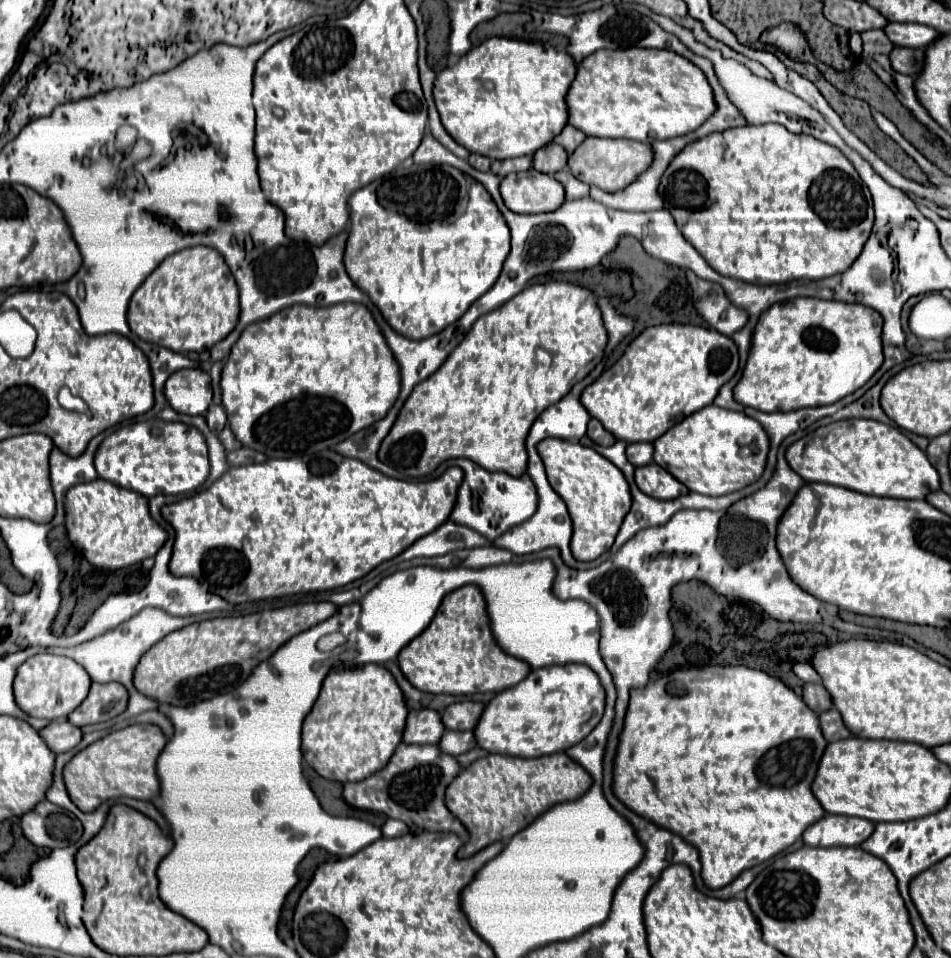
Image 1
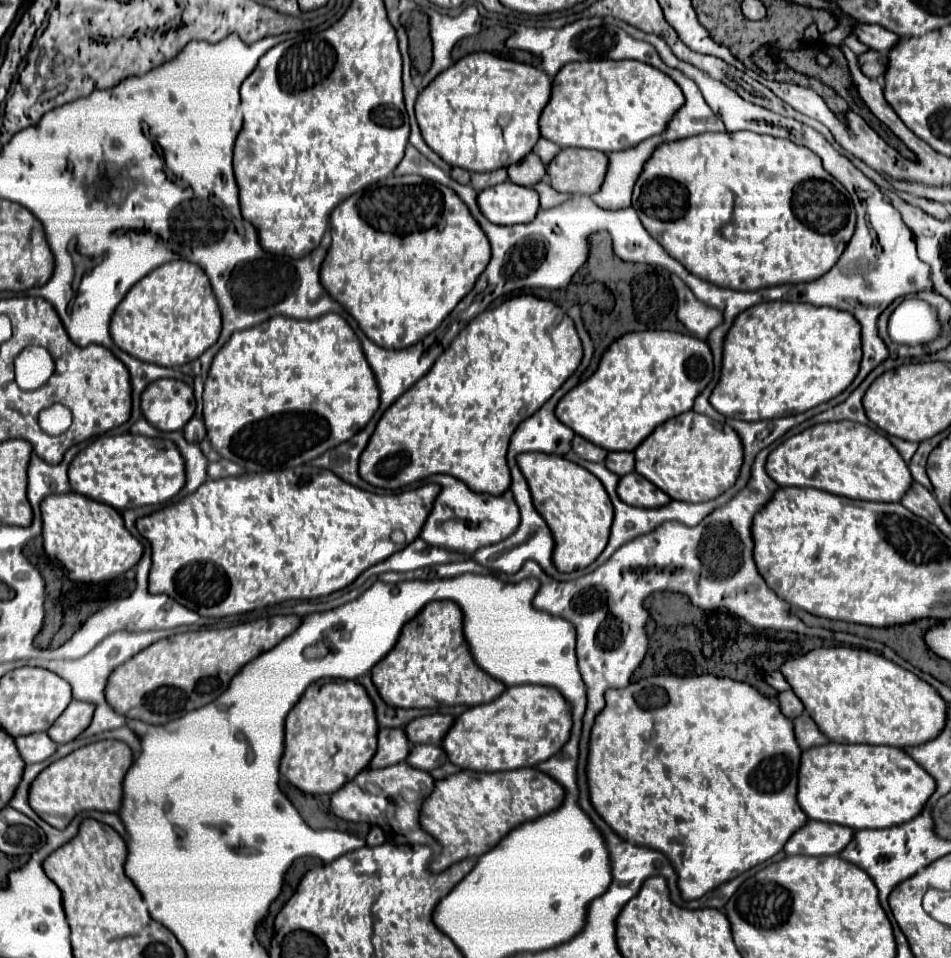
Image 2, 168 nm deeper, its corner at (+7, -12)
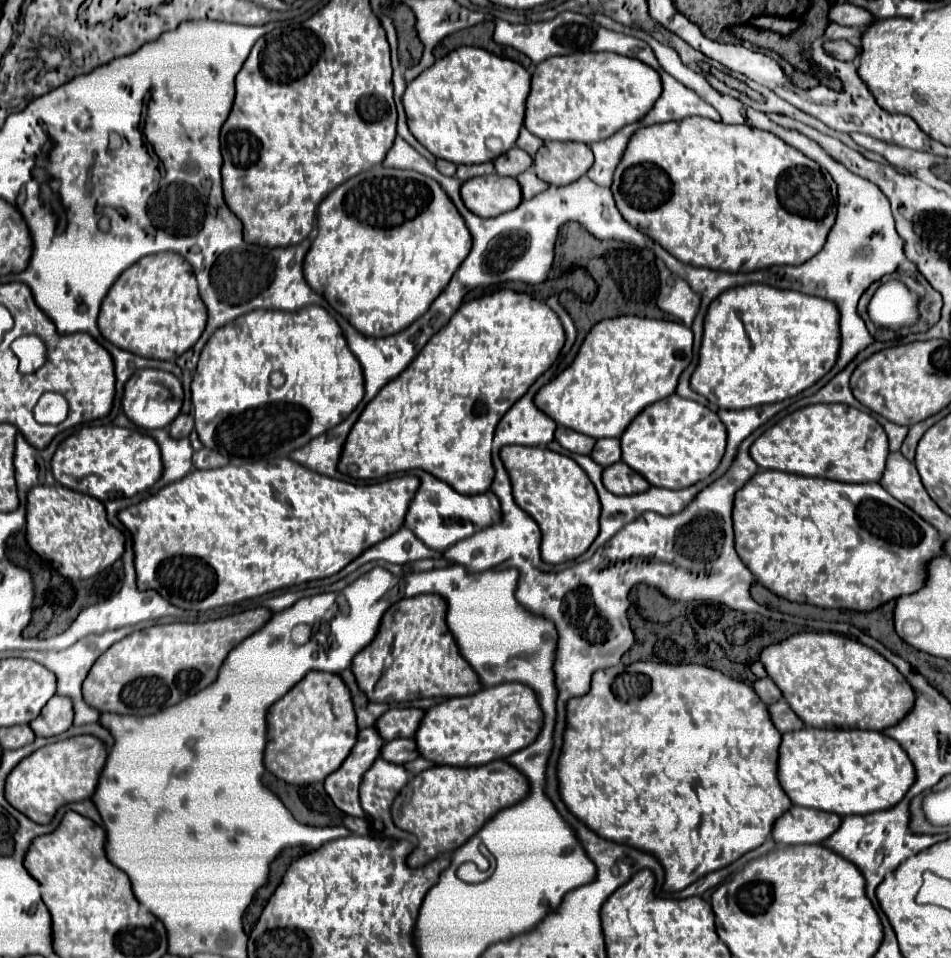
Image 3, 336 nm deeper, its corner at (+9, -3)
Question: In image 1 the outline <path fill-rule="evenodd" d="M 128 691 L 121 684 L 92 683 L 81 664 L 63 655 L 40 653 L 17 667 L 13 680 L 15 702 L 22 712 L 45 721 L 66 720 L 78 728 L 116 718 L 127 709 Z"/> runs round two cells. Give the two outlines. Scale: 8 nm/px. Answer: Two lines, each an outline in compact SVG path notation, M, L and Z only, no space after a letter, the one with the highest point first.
M40 653L31 656L17 667L13 680L13 694L17 706L26 715L45 721L60 721L65 720L85 700L91 683L85 668L72 658Z
M91 683L85 700L65 720L80 729L88 724L112 720L127 709L127 692L126 688L118 683Z

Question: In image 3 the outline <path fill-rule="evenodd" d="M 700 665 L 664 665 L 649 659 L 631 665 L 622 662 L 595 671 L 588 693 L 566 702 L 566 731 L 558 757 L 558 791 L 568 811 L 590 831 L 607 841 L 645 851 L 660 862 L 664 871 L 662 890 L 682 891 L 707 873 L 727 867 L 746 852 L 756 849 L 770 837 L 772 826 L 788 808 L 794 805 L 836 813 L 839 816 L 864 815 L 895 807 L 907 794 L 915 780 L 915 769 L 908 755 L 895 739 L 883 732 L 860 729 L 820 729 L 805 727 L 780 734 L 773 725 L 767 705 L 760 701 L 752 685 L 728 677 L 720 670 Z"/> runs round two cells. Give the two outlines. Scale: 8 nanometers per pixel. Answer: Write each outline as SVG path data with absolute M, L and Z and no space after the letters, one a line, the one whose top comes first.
M649 659L631 665L619 662L615 666L595 671L588 693L570 698L566 702L566 731L556 767L560 799L568 807L568 811L596 835L653 855L664 871L661 889L668 893L686 889L700 877L729 866L746 852L762 845L770 837L776 819L792 806L777 778L778 748L782 734L773 725L767 705L760 701L752 685L734 680L720 670L710 668L702 664L664 665Z
M805 727L782 734L778 748L777 778L792 806L797 805L839 816L864 815L895 807L915 780L915 769L895 739L883 732L860 729Z

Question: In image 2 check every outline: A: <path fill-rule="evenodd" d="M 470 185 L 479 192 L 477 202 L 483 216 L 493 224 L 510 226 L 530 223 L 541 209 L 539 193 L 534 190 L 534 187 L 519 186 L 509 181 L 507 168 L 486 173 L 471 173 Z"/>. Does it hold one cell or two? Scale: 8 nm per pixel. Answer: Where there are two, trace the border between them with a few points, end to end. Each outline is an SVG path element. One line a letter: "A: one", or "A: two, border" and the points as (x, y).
A: two, border (508, 181), (501, 181), (490, 187), (485, 187), (479, 193)

